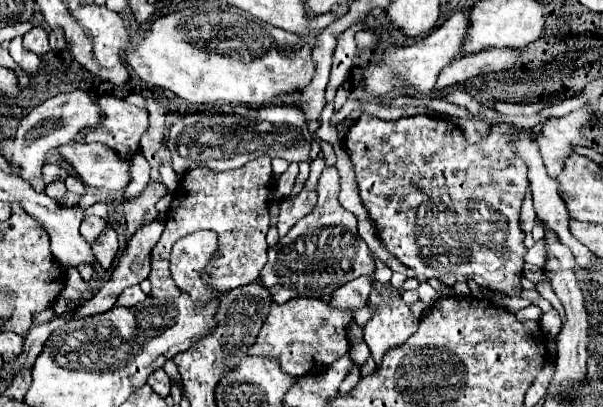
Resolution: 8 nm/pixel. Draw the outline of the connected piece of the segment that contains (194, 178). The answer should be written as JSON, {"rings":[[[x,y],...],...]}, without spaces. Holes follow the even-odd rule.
{"rings":[[[263,155],[251,161],[251,165],[239,167],[235,171],[217,173],[207,167],[197,167],[183,175],[179,189],[173,195],[173,203],[167,211],[165,229],[151,253],[151,297],[175,299],[181,289],[171,281],[169,275],[169,253],[171,247],[187,233],[199,229],[213,229],[219,235],[219,247],[211,269],[207,271],[213,289],[225,291],[239,285],[247,285],[259,277],[259,271],[267,263],[267,191],[271,187],[271,157]],[[251,225],[251,227],[249,227]]]}

